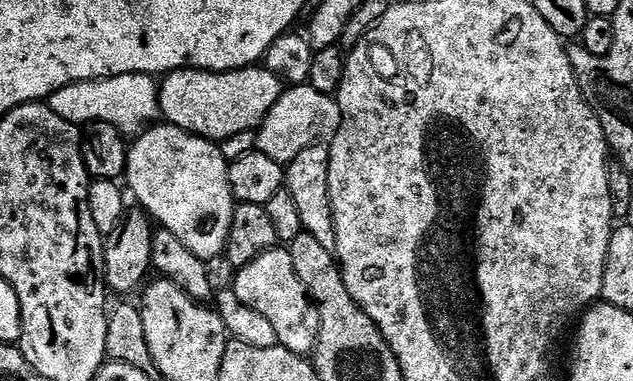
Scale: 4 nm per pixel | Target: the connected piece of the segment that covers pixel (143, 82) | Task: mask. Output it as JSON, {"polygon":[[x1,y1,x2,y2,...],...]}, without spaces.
{"polygon":[[142,72,109,76,107,80,81,80,56,90,48,98,49,106,70,124,89,126,111,124,127,138,137,137,159,119,159,81]]}

